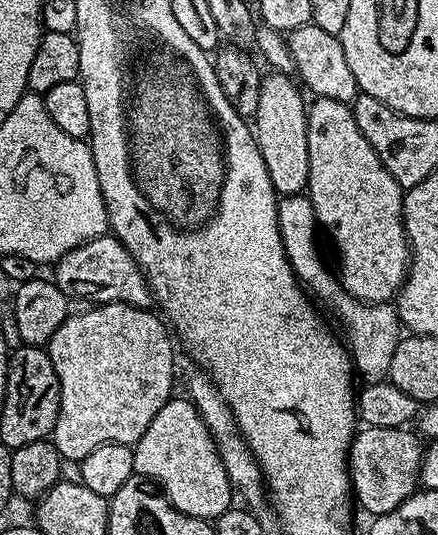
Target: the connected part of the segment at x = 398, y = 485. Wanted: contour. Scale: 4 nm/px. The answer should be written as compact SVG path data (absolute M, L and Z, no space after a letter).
M362 427L349 448L349 482L356 503L360 507L362 504L373 518L398 508L408 496L418 491L422 455L422 437L408 427Z

